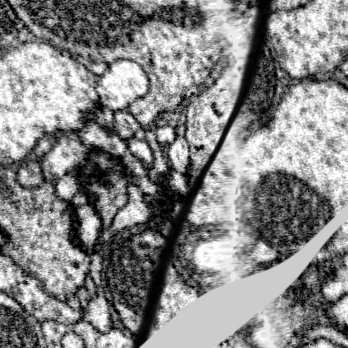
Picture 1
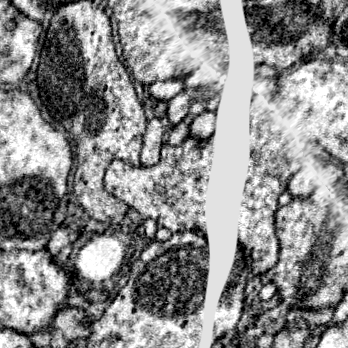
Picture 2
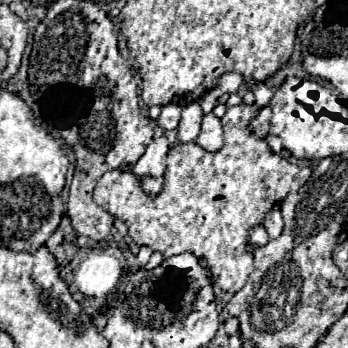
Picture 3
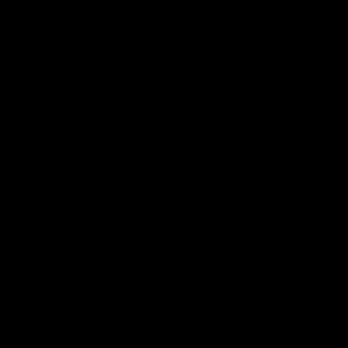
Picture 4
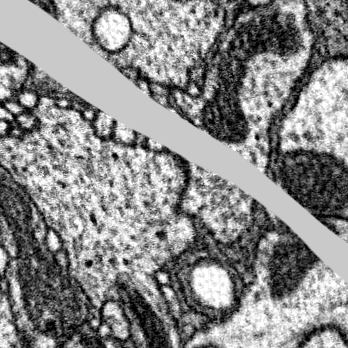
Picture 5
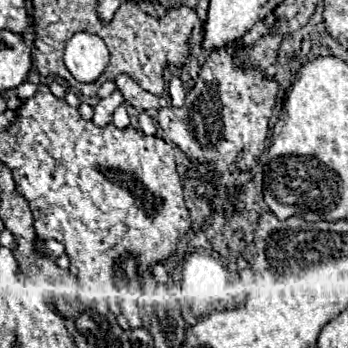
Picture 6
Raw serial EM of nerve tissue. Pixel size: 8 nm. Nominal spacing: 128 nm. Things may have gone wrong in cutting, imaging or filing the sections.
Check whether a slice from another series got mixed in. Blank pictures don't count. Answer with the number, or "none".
none

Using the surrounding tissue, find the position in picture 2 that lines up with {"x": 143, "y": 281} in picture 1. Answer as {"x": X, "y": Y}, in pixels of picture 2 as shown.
{"x": 199, "y": 273}

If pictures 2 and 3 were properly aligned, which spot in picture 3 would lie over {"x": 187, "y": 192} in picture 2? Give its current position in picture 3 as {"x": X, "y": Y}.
{"x": 187, "y": 209}

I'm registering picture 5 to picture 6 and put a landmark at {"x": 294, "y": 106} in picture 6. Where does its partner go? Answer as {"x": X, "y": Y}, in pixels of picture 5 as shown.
{"x": 310, "y": 97}

